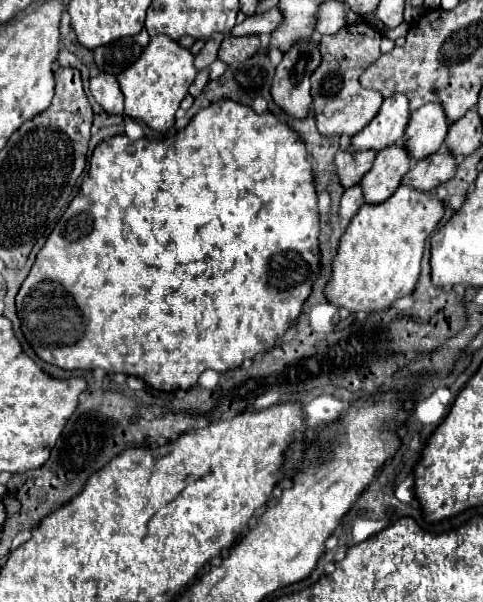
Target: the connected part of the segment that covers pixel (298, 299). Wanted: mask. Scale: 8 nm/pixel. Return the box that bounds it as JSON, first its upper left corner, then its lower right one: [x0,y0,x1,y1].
[17,99,321,391]

